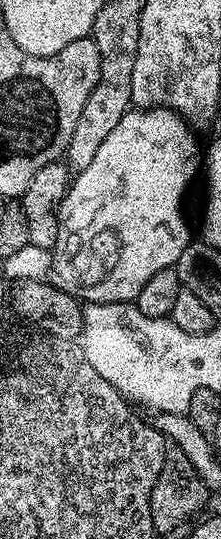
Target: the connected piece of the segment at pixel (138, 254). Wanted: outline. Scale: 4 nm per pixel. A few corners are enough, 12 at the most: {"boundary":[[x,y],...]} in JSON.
{"boundary":[[129,109],[67,188],[49,282],[131,303],[192,242],[192,124]]}

